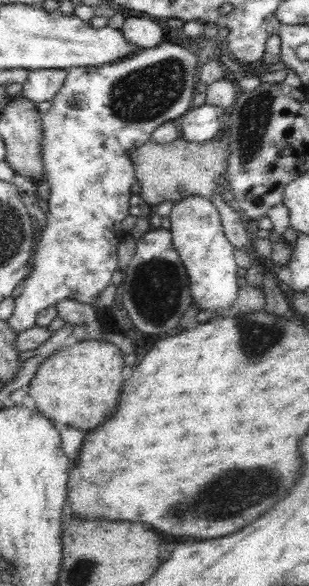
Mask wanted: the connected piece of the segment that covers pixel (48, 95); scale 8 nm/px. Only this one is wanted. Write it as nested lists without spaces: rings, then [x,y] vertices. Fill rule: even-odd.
[[[37,69],[30,71],[22,84],[23,97],[38,103],[52,100],[64,83],[68,69]]]

